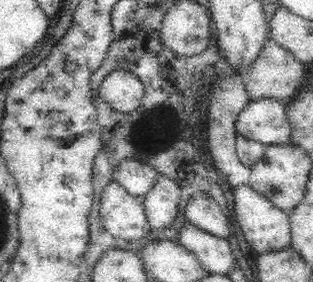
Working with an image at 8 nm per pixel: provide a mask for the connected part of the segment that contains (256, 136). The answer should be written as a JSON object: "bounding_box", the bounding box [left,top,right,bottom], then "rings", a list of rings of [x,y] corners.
{"bounding_box":[236,99,291,146],"rings":[[[273,99],[250,101],[238,115],[236,130],[251,142],[266,146],[290,143],[291,124],[286,107]]]}

